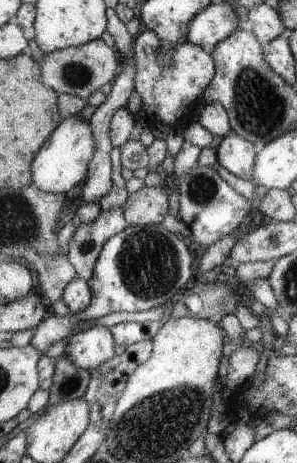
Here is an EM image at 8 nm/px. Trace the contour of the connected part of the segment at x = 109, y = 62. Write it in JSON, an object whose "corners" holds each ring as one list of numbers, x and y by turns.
{"corners":[[95,39,84,45,46,53,40,63,41,80,59,94,72,94,87,101,101,86,113,82,121,65,122,59,115,48,109,47,103,39]]}

